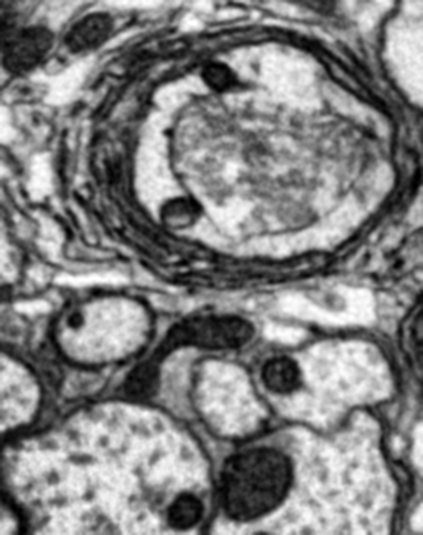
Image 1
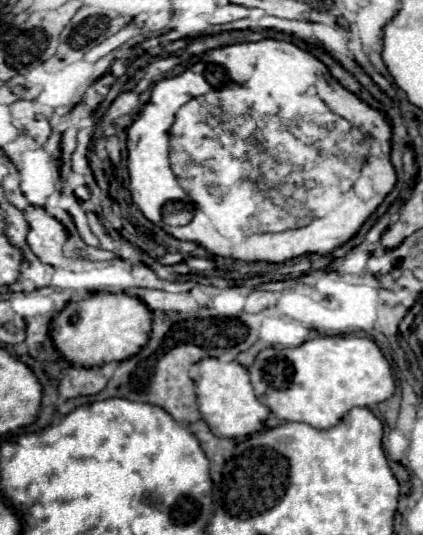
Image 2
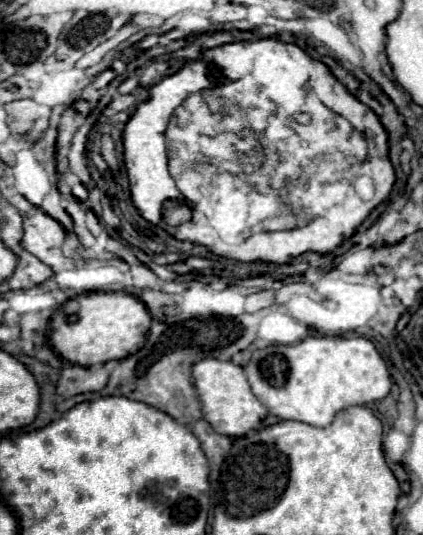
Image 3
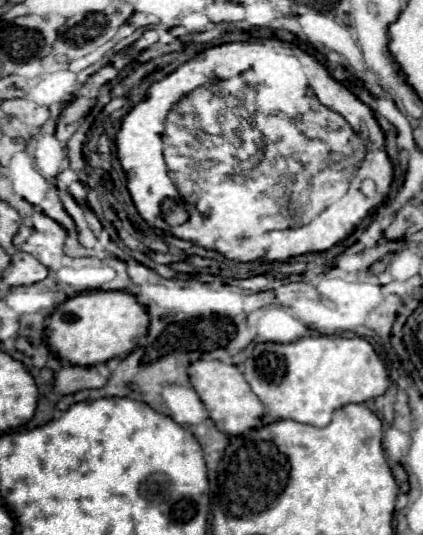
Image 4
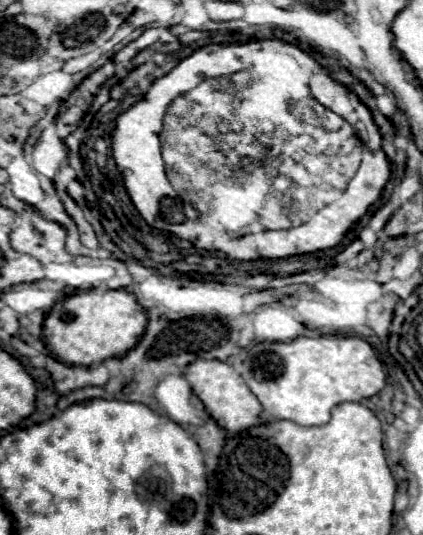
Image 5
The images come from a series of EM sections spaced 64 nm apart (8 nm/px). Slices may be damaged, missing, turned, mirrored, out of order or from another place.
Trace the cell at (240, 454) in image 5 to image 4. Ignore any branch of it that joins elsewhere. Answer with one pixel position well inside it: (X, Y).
(297, 506)

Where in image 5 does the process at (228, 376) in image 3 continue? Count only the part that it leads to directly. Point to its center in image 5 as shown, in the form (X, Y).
(226, 398)

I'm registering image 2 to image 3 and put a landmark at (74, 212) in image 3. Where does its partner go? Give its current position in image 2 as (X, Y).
(74, 212)

